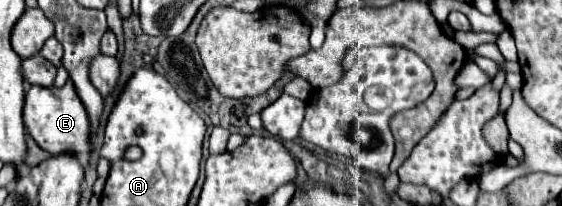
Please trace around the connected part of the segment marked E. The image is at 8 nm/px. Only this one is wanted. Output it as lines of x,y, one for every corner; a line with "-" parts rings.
68,80
62,88
50,86
30,86
24,96
24,124
28,134
38,142
42,150
48,154
62,154
62,152
74,152
74,154
88,154
88,114
84,110
84,104
78,100
78,94
74,90
74,84

